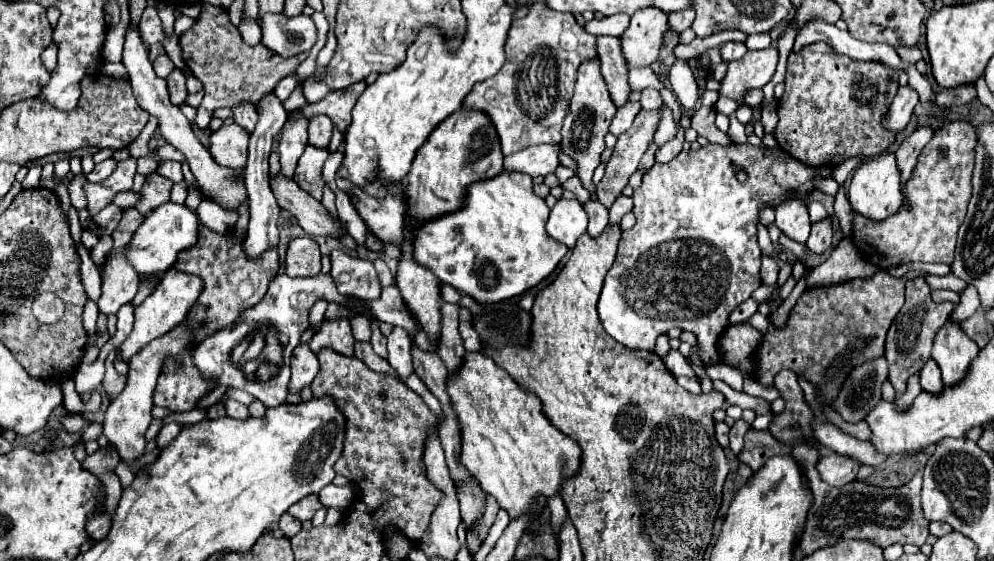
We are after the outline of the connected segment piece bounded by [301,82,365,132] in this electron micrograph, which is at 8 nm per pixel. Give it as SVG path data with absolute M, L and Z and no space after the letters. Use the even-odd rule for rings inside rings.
M365 82L353 84L345 90L337 90L337 92L329 92L321 102L317 104L309 104L303 106L301 112L307 120L311 120L317 114L327 114L333 122L333 126L341 132L345 132L345 128L349 126L349 114L359 98L359 94L365 90Z

